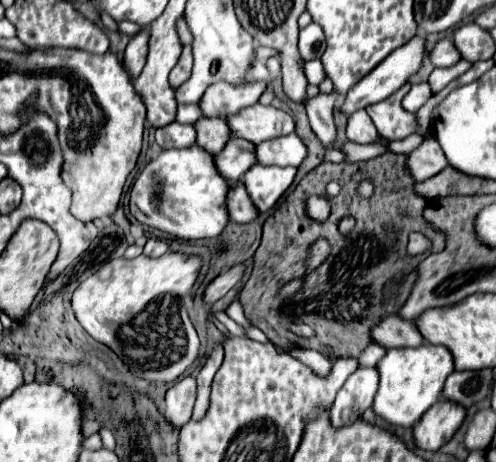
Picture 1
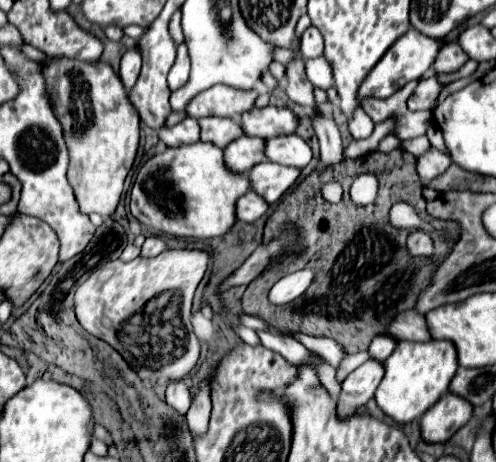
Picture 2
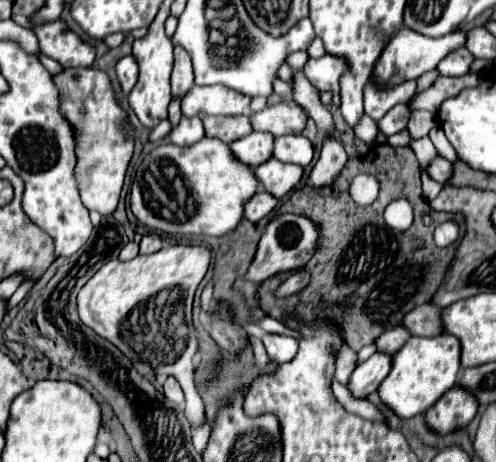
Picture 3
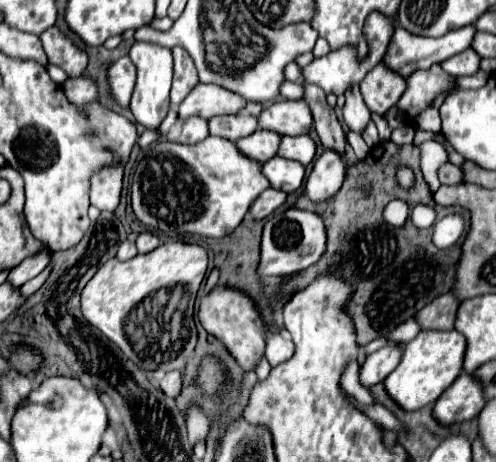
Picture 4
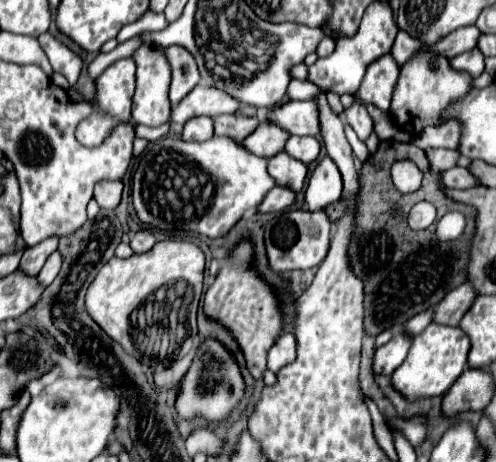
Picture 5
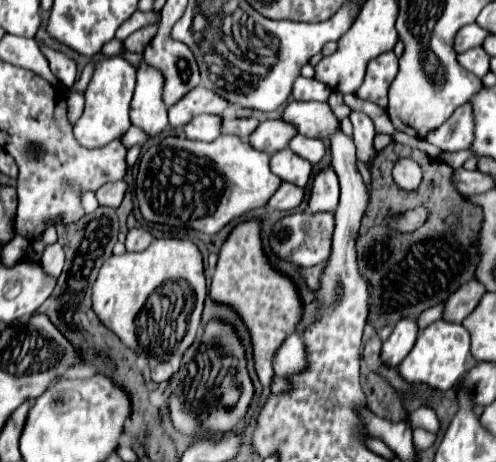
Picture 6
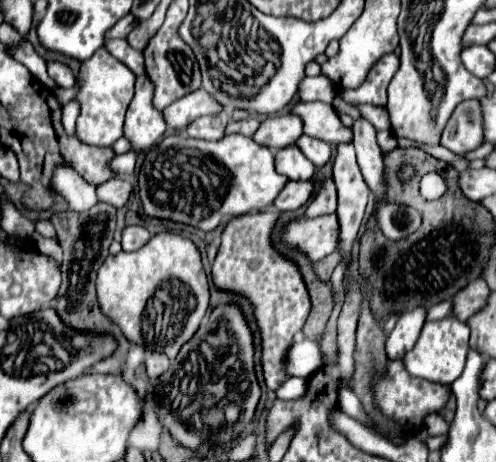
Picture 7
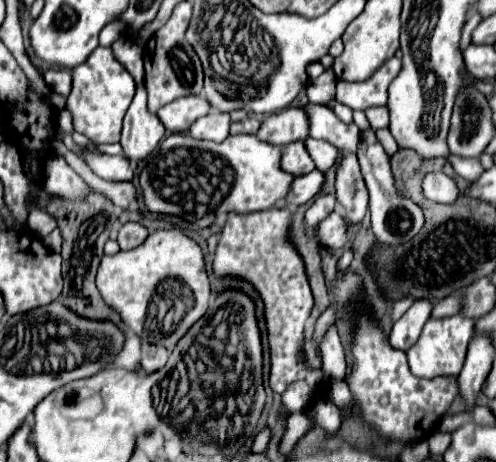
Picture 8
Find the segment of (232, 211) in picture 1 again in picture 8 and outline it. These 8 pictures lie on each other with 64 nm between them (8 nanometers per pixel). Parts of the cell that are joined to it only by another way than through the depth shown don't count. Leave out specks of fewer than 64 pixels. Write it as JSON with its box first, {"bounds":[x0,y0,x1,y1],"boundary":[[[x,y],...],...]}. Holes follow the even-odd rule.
{"bounds":[284,170,324,206],"boundary":[[[314,170],[314,172],[310,172],[308,176],[296,178],[296,180],[292,182],[290,192],[288,192],[288,196],[284,198],[284,202],[286,202],[286,204],[296,204],[296,206],[310,202],[310,200],[318,194],[318,190],[322,188],[322,182],[324,182],[324,174],[322,174],[320,170]]]}

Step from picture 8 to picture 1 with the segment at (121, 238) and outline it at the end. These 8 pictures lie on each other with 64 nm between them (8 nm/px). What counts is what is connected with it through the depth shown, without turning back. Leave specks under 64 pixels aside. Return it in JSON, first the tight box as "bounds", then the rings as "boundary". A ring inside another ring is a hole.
{"bounds":[144,238,168,256],"boundary":[[[150,238],[148,242],[146,242],[146,246],[144,246],[144,254],[148,254],[148,256],[162,256],[162,254],[166,254],[168,252],[168,242],[166,240],[158,240],[158,238]]]}

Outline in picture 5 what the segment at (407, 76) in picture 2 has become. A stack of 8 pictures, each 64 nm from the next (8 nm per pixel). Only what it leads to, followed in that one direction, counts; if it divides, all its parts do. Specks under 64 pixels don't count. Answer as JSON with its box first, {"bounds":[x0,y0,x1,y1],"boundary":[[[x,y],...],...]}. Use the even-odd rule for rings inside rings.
{"bounds":[390,26,480,66],"boundary":[[[464,26],[464,28],[454,30],[452,34],[444,36],[442,40],[428,44],[428,52],[452,58],[452,56],[458,56],[462,52],[472,50],[476,46],[478,36],[480,36],[480,30],[476,26]],[[400,30],[398,36],[396,36],[396,40],[394,40],[394,44],[392,44],[390,54],[392,54],[392,58],[396,60],[398,66],[404,66],[404,64],[406,64],[408,60],[412,60],[420,50],[424,52],[424,48],[426,48],[426,44],[422,44],[418,38],[412,38],[412,36],[406,34],[404,30]]]}

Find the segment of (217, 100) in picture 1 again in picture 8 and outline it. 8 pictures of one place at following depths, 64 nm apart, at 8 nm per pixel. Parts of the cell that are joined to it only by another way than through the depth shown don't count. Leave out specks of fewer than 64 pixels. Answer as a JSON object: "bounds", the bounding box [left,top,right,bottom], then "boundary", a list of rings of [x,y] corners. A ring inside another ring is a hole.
{"bounds":[158,94,210,132],"boundary":[[[190,94],[178,98],[158,110],[160,122],[170,132],[186,132],[194,120],[210,112],[210,102],[202,94]]]}

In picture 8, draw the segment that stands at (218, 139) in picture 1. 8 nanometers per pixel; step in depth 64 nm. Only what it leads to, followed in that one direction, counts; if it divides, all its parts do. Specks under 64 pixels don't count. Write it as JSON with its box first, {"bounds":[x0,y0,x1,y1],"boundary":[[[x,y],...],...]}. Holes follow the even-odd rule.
{"bounds":[230,118,260,134],"boundary":[[[248,118],[242,122],[234,122],[230,126],[230,134],[256,134],[260,128],[260,120],[258,118]]]}

